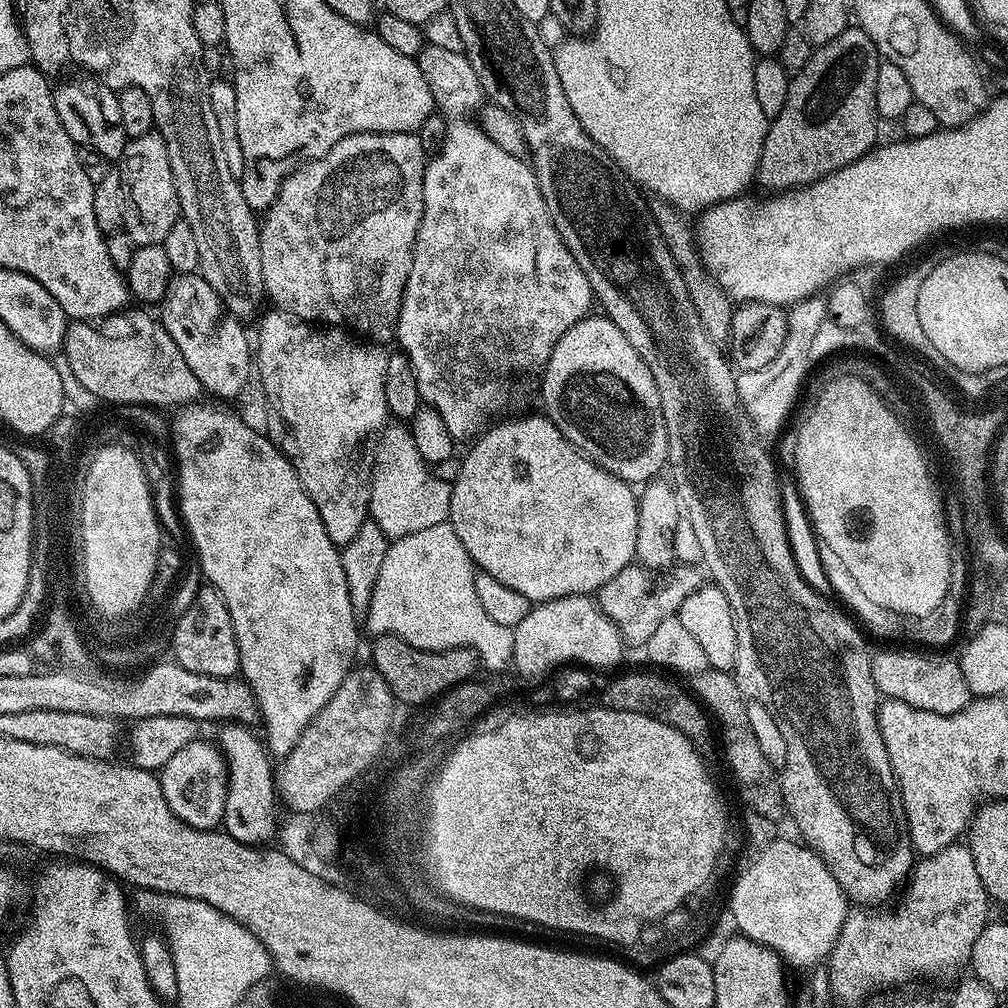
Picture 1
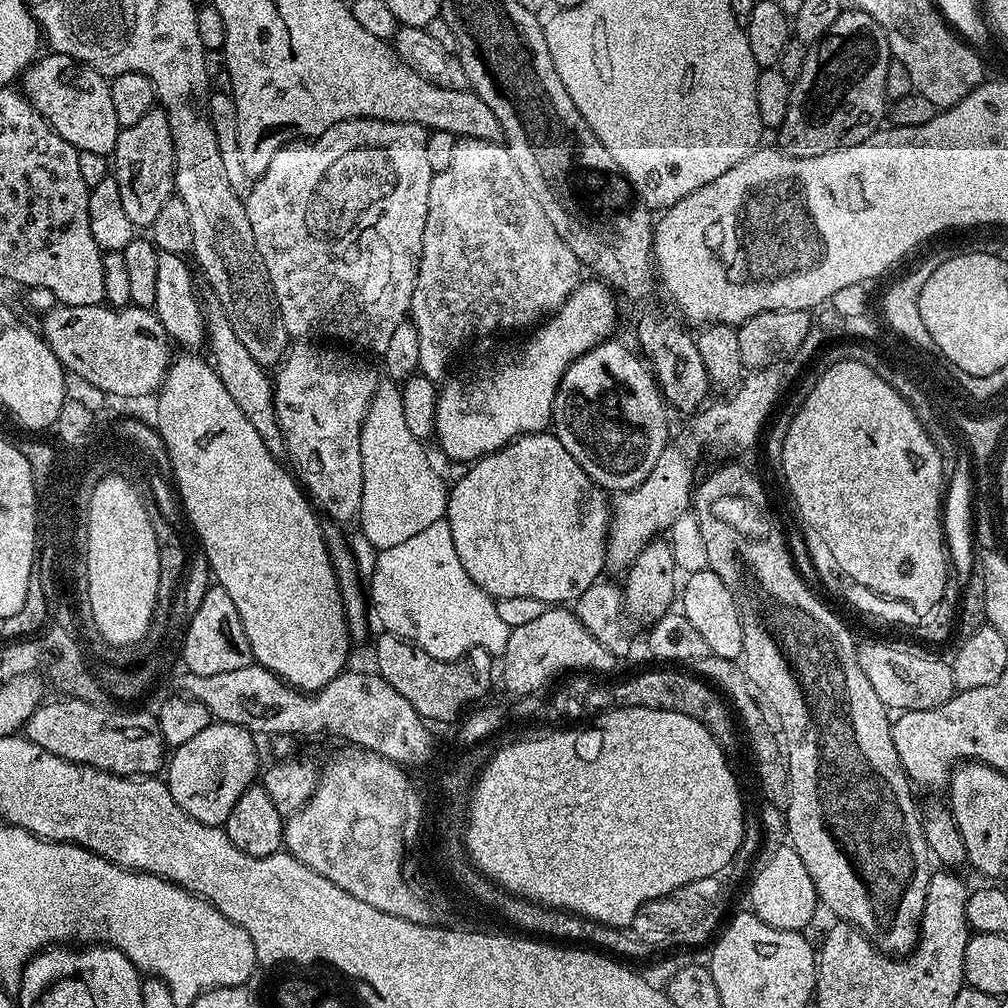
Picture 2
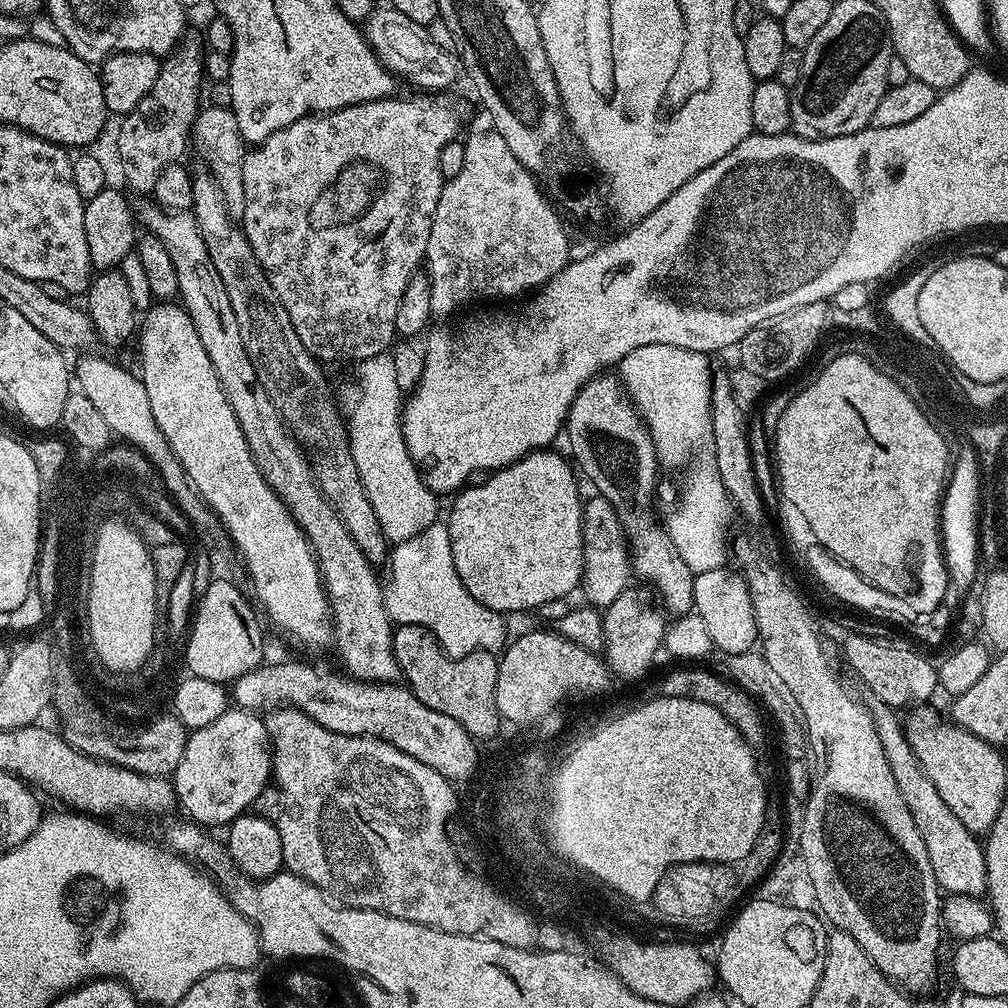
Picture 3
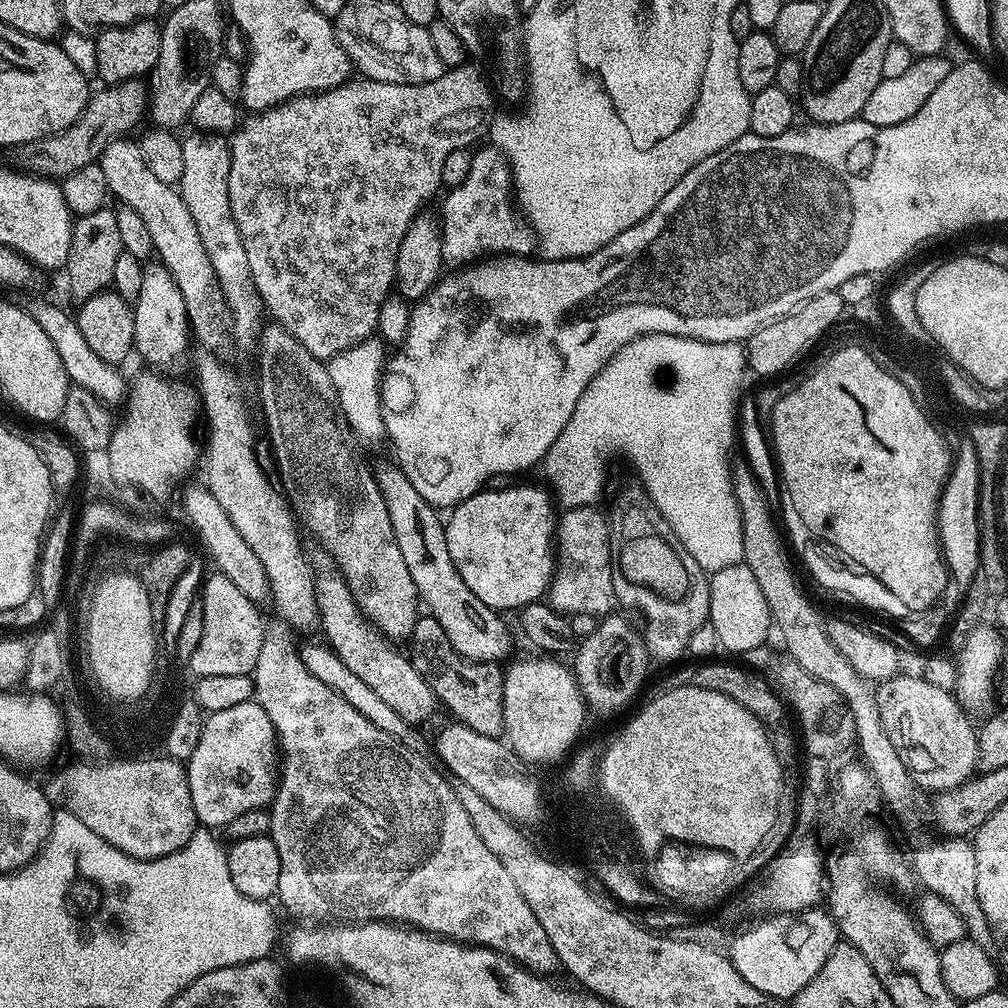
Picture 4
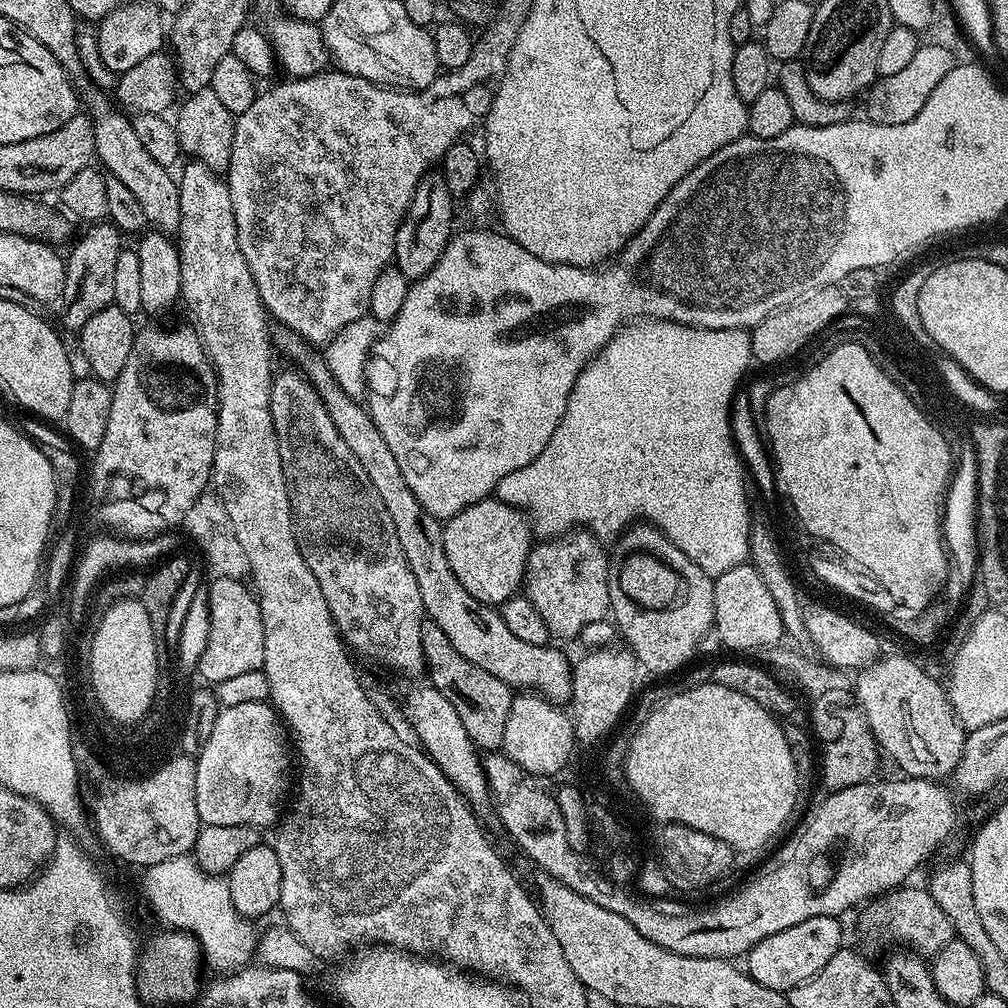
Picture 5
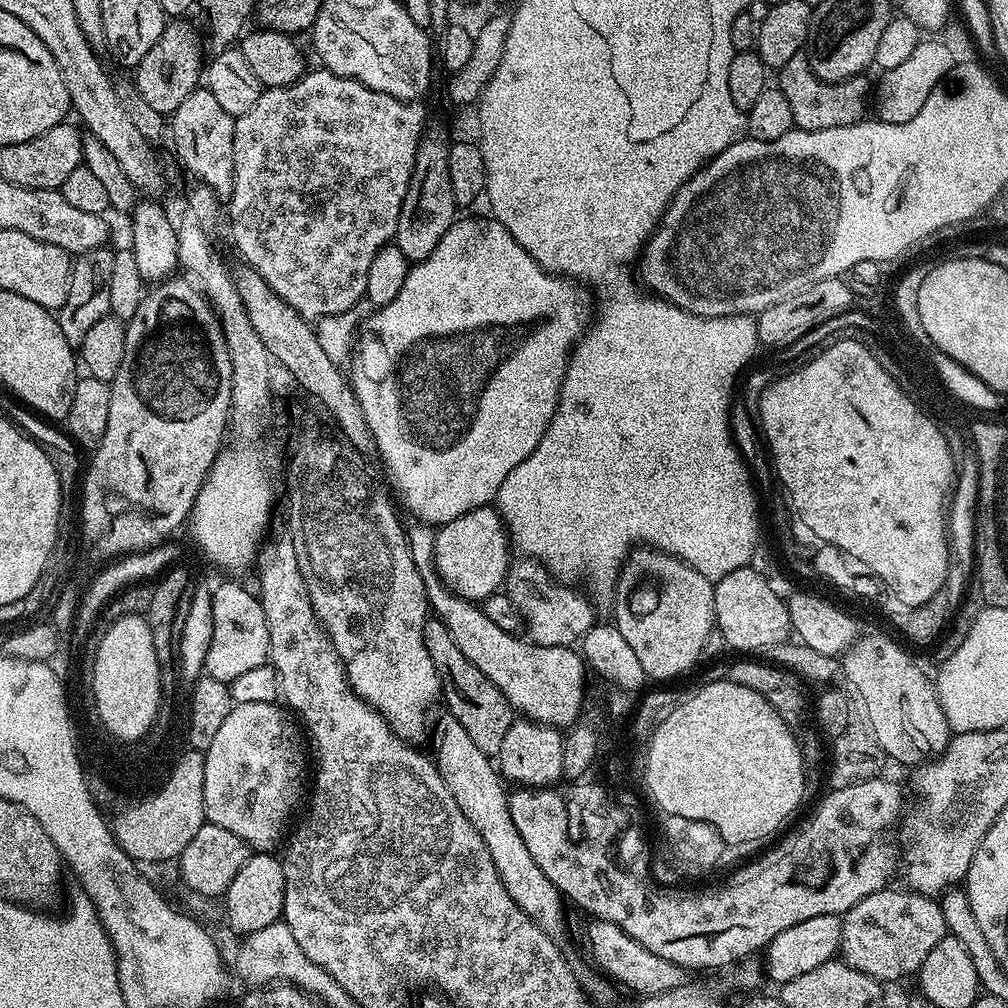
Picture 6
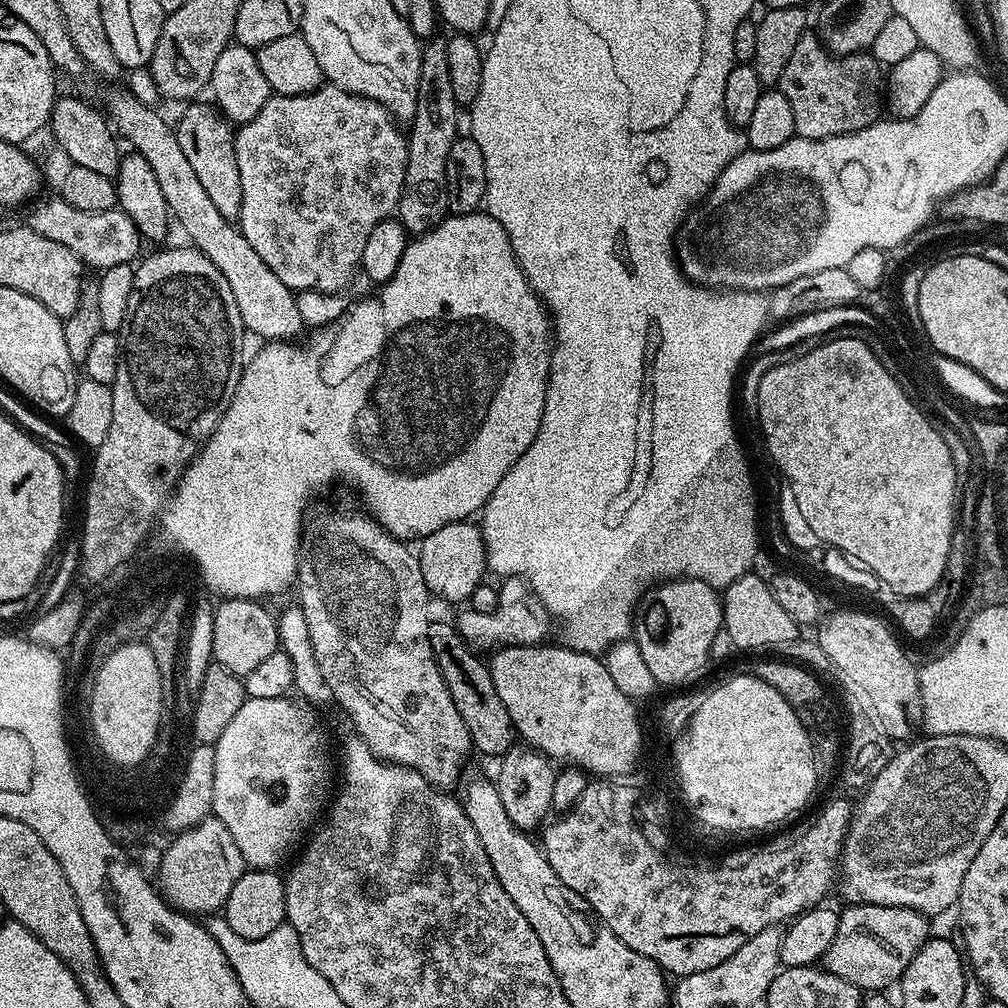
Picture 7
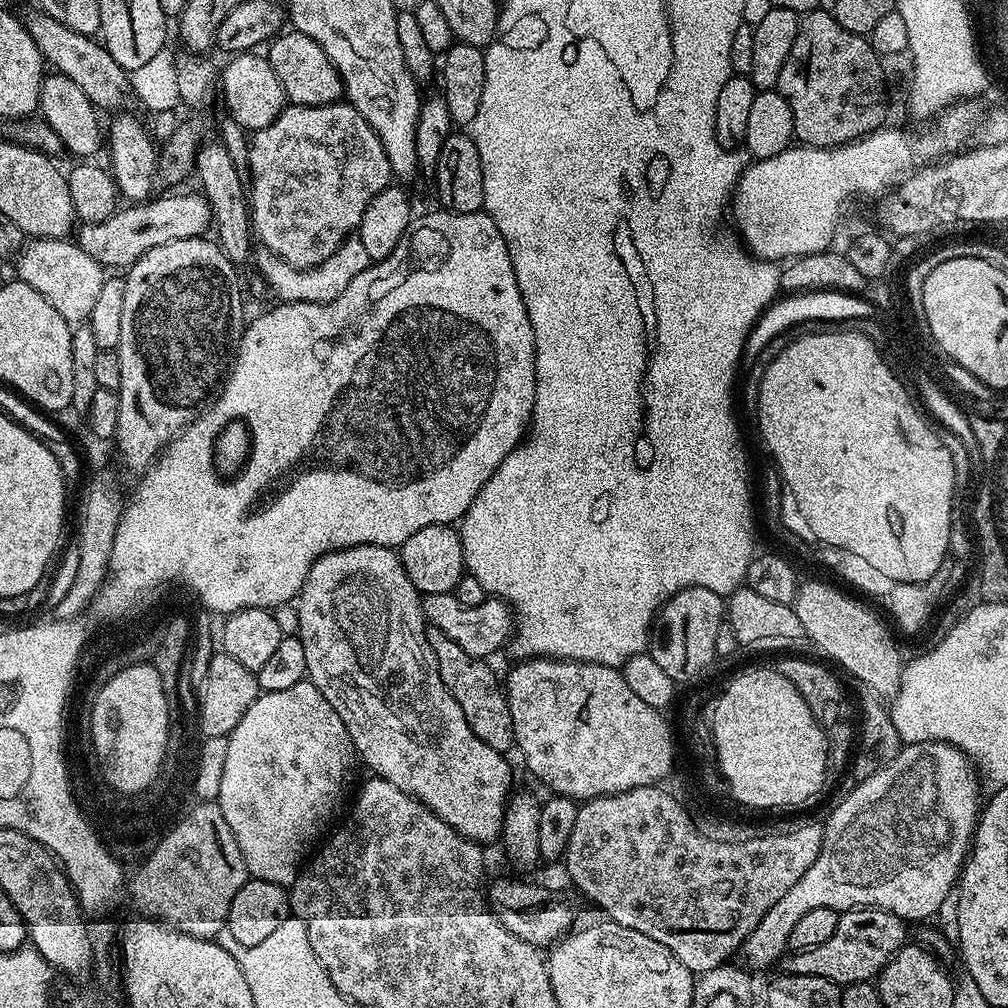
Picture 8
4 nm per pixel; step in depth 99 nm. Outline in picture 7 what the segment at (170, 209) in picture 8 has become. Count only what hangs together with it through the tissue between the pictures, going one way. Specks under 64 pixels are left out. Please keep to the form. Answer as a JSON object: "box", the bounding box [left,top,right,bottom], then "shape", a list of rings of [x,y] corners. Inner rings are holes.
{"box":[27,194,141,270],"shape":[[[52,194],[49,200],[39,200],[31,205],[33,208],[28,212],[27,227],[42,234],[42,238],[50,238],[50,242],[66,246],[66,250],[74,250],[80,263],[89,269],[103,270],[119,264],[132,264],[141,255],[140,231],[119,207],[110,210],[77,210],[58,194]]]}

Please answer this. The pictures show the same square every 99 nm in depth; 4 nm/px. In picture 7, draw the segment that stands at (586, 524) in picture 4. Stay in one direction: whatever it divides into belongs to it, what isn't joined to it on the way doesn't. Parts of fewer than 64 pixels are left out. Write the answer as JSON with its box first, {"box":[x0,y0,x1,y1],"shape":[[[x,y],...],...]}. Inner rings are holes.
{"box":[454,576,550,650],"shape":[[[509,576],[499,585],[496,593],[496,608],[492,612],[473,612],[465,610],[454,620],[460,637],[466,641],[469,648],[481,650],[495,650],[497,648],[526,648],[540,646],[548,636],[550,617],[546,606],[534,594],[534,590],[521,576]]]}

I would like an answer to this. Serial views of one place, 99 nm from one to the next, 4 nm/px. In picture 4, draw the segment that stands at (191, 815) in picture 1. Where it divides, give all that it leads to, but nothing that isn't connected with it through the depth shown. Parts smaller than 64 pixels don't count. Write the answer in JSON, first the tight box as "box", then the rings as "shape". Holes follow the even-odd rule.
{"box":[186,699,278,829],"shape":[[[251,699],[242,706],[211,713],[186,767],[190,798],[194,798],[196,819],[201,825],[223,829],[246,810],[268,808],[278,787],[278,741],[266,710]]]}

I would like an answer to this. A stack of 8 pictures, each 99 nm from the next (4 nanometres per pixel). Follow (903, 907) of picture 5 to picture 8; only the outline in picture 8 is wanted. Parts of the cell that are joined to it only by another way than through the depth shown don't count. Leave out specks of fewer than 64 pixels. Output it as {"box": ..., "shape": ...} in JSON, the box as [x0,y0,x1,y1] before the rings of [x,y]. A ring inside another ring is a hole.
{"box":[778,908,905,986],"shape":[[[854,908],[841,915],[834,935],[826,938],[822,946],[801,952],[789,951],[780,957],[778,968],[781,973],[790,976],[806,974],[814,978],[826,978],[837,986],[857,984],[863,980],[872,982],[904,947],[904,928],[905,921],[892,912],[884,912],[881,908]]]}

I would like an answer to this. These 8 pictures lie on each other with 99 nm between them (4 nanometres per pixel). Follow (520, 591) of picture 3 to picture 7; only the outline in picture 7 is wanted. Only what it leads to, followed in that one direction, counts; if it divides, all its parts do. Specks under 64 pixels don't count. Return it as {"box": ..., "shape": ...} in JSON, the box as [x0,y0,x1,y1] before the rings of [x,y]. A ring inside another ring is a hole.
{"box":[418,520,488,604],"shape":[[[459,520],[434,534],[425,536],[418,544],[420,569],[429,593],[440,600],[449,600],[452,604],[471,601],[474,590],[485,579],[488,563],[484,549],[484,535],[479,527],[468,520]]]}

